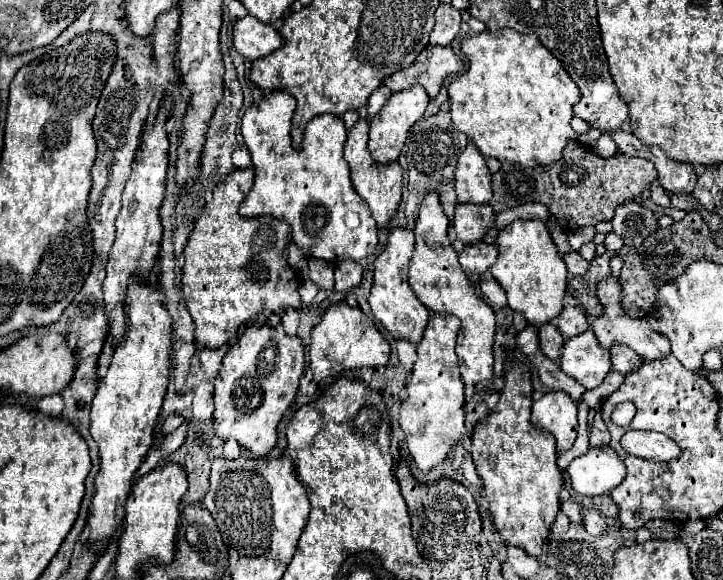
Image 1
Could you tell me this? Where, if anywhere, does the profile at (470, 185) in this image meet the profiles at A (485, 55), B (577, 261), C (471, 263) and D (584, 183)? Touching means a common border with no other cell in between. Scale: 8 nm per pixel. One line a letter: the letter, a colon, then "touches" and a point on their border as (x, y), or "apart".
A: touches (477, 147)
B: apart
C: apart
D: touches (491, 189)

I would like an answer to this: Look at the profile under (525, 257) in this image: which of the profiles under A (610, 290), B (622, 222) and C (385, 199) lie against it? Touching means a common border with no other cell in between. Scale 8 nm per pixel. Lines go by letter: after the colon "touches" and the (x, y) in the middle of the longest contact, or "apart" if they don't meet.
A: apart
B: apart
C: apart

